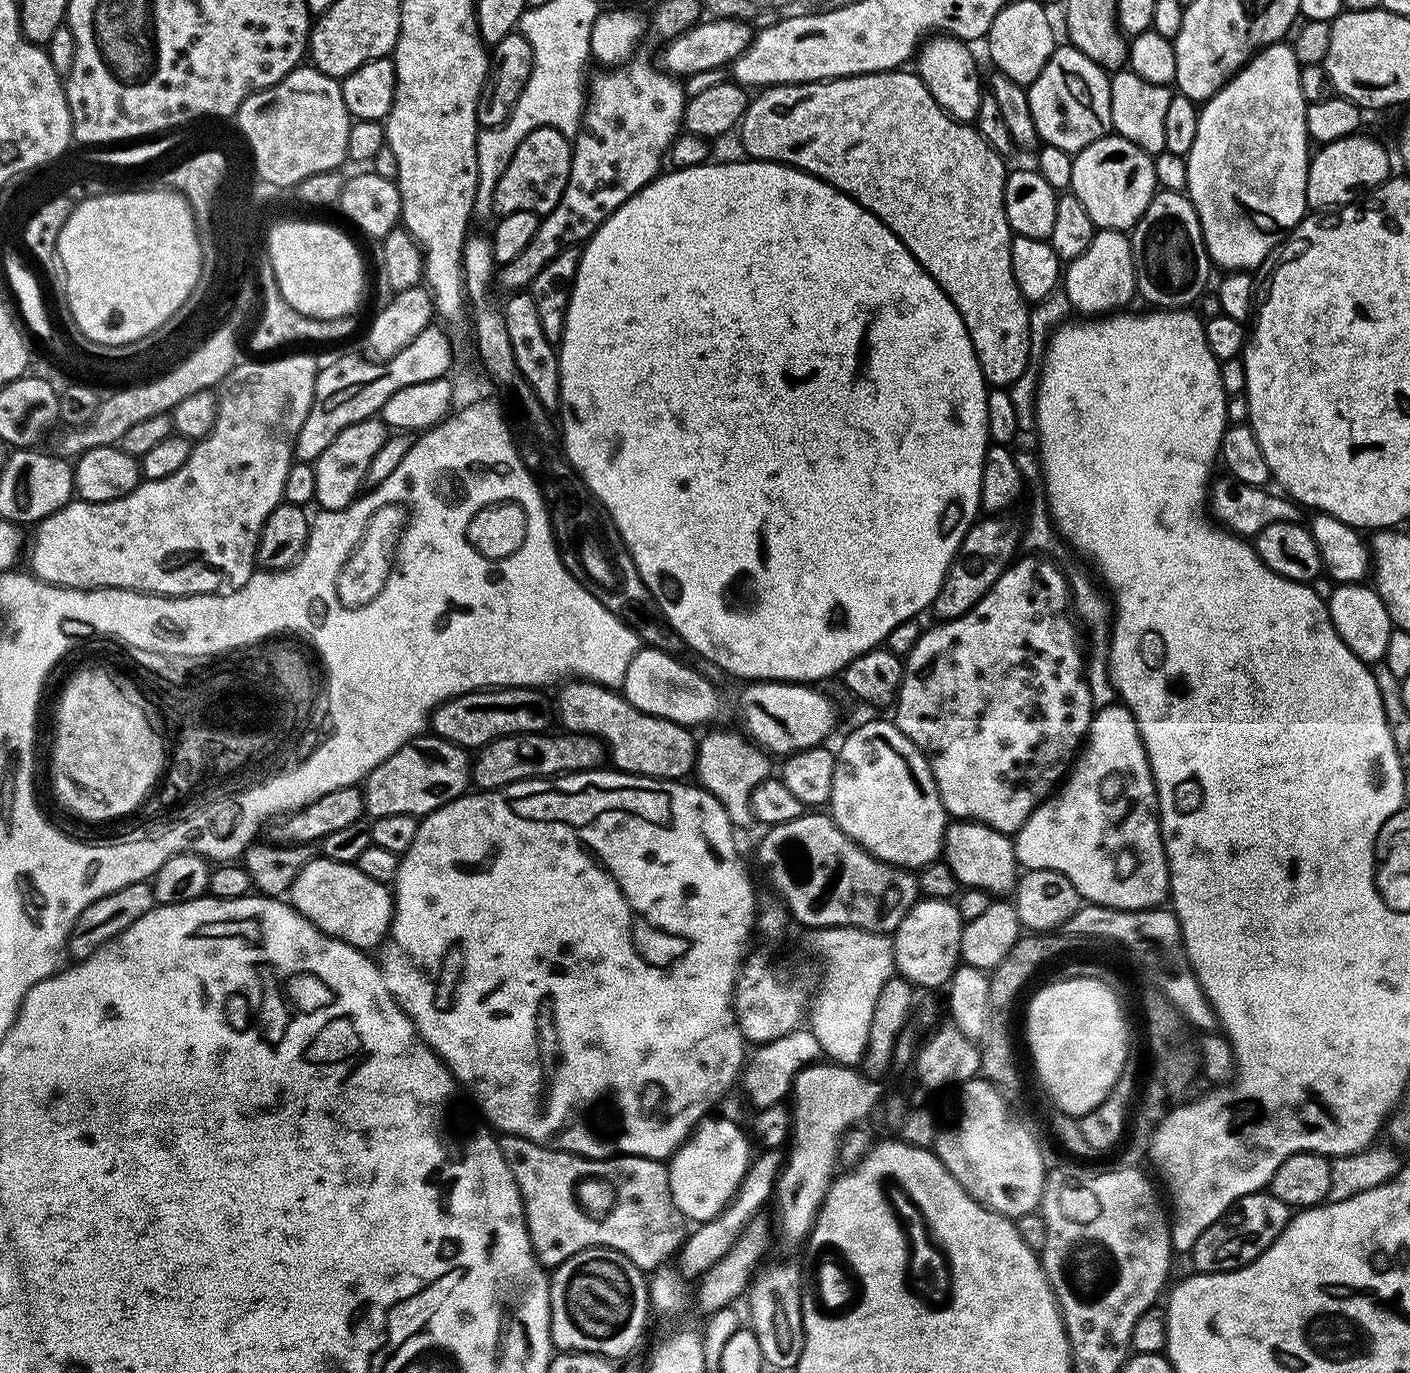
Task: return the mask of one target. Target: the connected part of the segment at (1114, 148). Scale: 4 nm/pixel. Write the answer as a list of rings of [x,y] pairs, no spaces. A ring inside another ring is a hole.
[[[1109,134],[1075,153],[1070,191],[1086,206],[1086,214],[1100,230],[1131,230],[1158,191],[1156,162],[1134,142]]]

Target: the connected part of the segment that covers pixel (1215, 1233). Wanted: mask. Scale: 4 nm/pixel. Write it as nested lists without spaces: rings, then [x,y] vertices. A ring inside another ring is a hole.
[[[1271,1191],[1255,1192],[1246,1194],[1241,1200],[1237,1200],[1218,1222],[1214,1222],[1205,1230],[1198,1242],[1193,1246],[1190,1259],[1197,1273],[1202,1272],[1232,1272],[1236,1268],[1245,1268],[1253,1260],[1257,1260],[1264,1251],[1270,1247],[1274,1241],[1282,1234],[1282,1230],[1288,1225],[1290,1219],[1290,1209],[1287,1204],[1283,1204],[1278,1198],[1274,1198]]]

